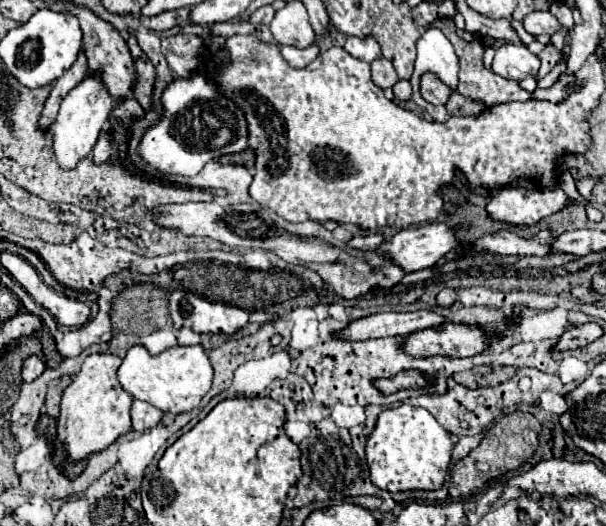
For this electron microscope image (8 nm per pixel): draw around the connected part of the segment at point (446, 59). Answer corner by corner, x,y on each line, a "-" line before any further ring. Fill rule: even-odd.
429,27
417,41
416,51
414,74
410,78
412,100
426,108
436,122
446,122
450,118
446,106
434,106
422,98
420,78
426,72
434,72
443,83
455,89
458,85
459,59
454,47
441,30

